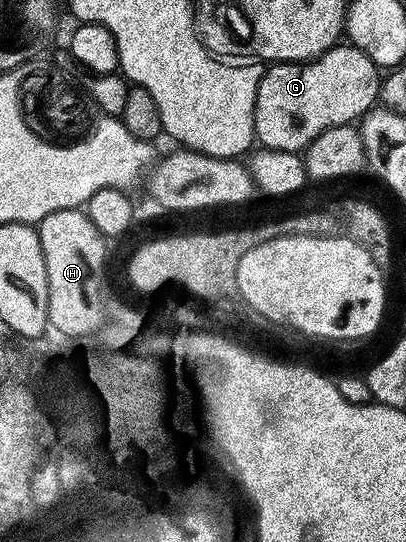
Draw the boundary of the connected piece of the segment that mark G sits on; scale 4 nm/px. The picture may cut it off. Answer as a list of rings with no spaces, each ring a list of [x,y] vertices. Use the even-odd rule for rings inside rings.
[[[337,45],[322,53],[317,59],[307,63],[274,63],[265,70],[256,94],[254,109],[254,139],[261,148],[269,151],[303,152],[314,141],[331,127],[346,127],[364,118],[377,106],[382,82],[381,68],[376,66],[362,49],[351,45]]]

